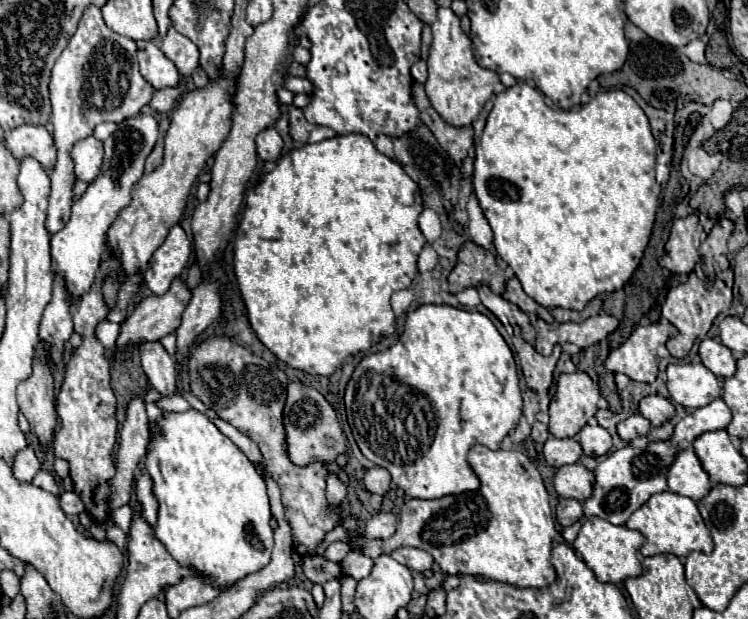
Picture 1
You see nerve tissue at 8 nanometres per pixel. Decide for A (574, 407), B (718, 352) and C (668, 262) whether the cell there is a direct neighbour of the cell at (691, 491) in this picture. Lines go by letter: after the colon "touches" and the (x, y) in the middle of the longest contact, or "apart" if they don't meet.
A: apart
B: apart
C: apart

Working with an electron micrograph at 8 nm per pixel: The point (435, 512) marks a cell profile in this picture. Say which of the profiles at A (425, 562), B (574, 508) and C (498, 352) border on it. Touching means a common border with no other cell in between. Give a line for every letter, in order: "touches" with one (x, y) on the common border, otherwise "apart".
A: touches (418, 548)
B: touches (554, 518)
C: touches (471, 469)

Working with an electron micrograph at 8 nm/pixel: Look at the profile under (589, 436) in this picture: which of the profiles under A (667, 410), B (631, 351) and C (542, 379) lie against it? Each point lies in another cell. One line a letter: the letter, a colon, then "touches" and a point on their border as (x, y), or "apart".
A: apart
B: apart
C: apart

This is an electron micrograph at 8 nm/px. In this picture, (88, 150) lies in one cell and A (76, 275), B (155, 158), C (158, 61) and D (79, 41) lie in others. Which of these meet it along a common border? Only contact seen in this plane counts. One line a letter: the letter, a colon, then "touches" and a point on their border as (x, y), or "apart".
A: touches (101, 164)
B: apart
C: apart
D: touches (71, 156)

